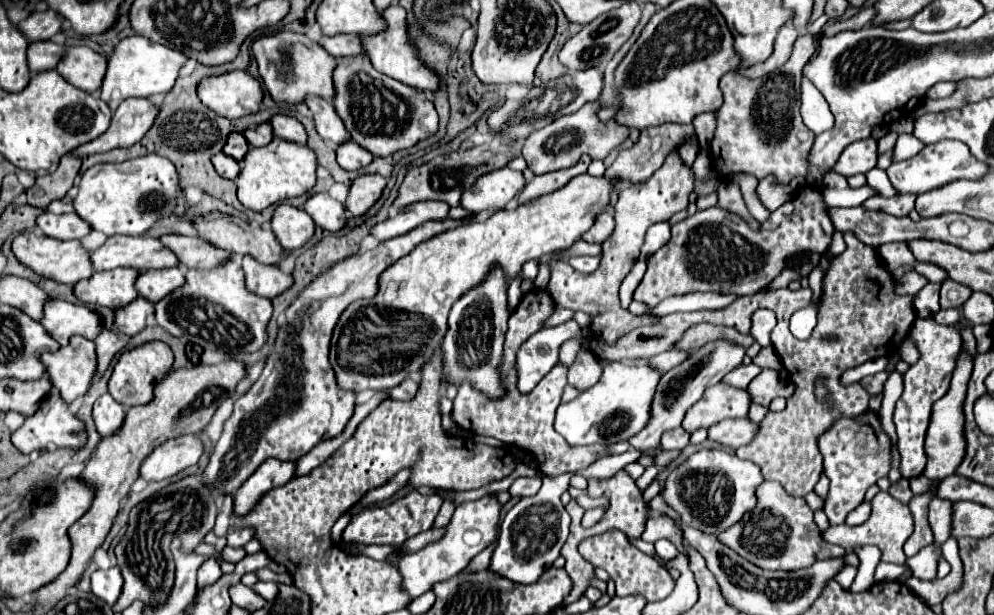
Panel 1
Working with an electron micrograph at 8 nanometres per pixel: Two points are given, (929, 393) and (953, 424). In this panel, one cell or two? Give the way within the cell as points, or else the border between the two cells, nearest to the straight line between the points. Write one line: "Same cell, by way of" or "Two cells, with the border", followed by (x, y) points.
Two cells, with the border (928, 455), (924, 443), (930, 419), (932, 419), (932, 407), (935, 402), (938, 402), (949, 392), (956, 364)

